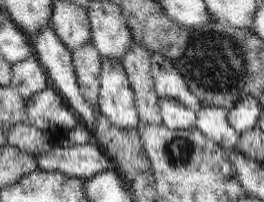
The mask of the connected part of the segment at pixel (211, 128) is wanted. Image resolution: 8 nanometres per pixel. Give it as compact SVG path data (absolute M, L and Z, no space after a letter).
M214 103L202 105L197 111L197 128L221 147L235 147L239 143L237 132L227 120L227 108Z

